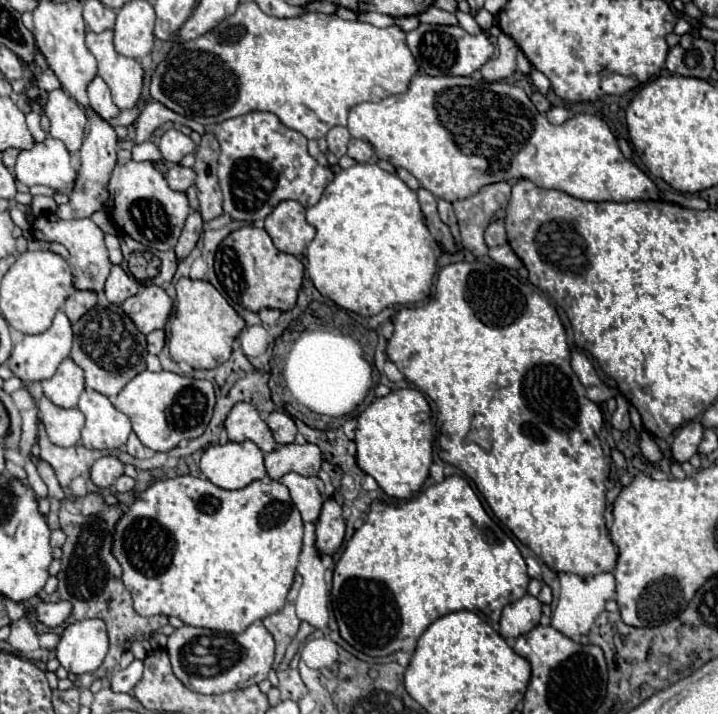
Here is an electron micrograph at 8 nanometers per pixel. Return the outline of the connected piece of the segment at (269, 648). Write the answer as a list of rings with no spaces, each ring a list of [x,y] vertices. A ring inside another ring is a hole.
[[[252,624],[242,634],[182,626],[168,638],[166,652],[170,656],[176,678],[184,686],[200,694],[224,694],[260,684],[268,678],[274,662],[274,638],[262,624]]]

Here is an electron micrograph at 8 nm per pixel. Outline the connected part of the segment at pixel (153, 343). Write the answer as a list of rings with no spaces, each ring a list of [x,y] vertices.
[[[156,330],[156,332],[148,334],[146,340],[148,340],[148,352],[150,354],[160,354],[160,350],[164,348],[164,332]]]

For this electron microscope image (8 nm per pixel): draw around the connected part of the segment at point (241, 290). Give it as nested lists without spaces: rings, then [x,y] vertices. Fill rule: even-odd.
[[[242,226],[224,238],[216,250],[214,270],[226,296],[234,304],[240,304],[252,312],[258,312],[262,308],[290,310],[296,304],[304,276],[302,262],[292,254],[276,250],[268,232],[254,226]]]

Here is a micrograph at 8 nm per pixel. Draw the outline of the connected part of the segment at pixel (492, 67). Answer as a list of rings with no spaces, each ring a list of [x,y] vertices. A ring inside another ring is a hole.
[[[506,34],[498,36],[498,48],[500,48],[500,56],[498,58],[490,58],[484,68],[481,68],[481,74],[484,80],[494,82],[494,80],[504,80],[510,74],[516,72],[516,54],[518,54],[518,46],[514,44],[514,40]]]

